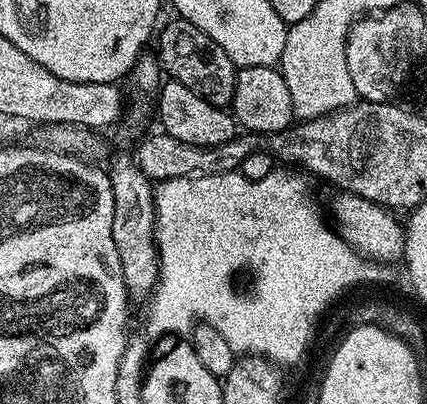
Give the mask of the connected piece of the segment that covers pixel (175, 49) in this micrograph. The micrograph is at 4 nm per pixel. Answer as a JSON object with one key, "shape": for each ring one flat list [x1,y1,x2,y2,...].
{"shape":[[173,18,166,28,160,29,156,44,155,55,168,79,183,82,187,90,195,90,199,98,211,102,216,108,228,109,232,105,238,67,227,58,219,42,211,42,211,38,207,38,203,30,191,26,191,22]]}

